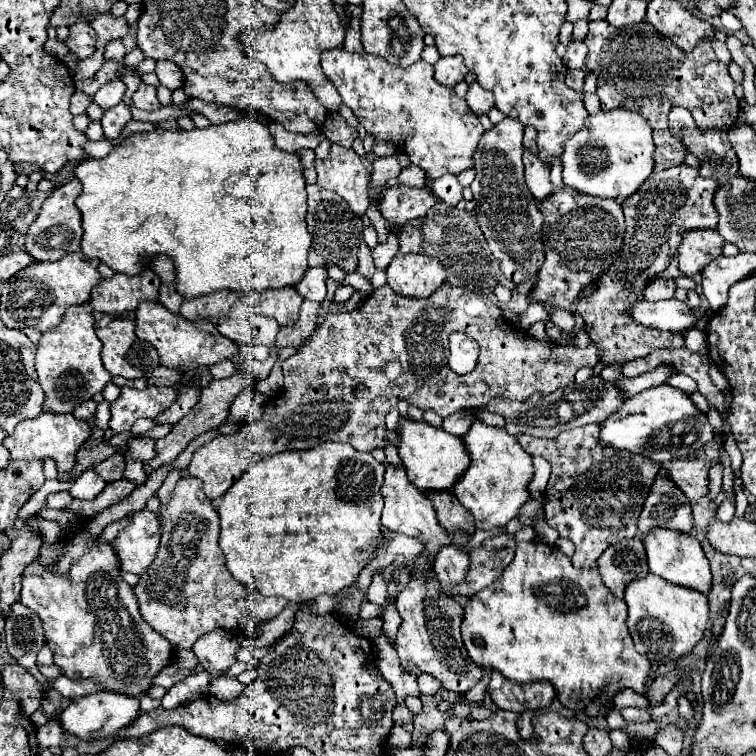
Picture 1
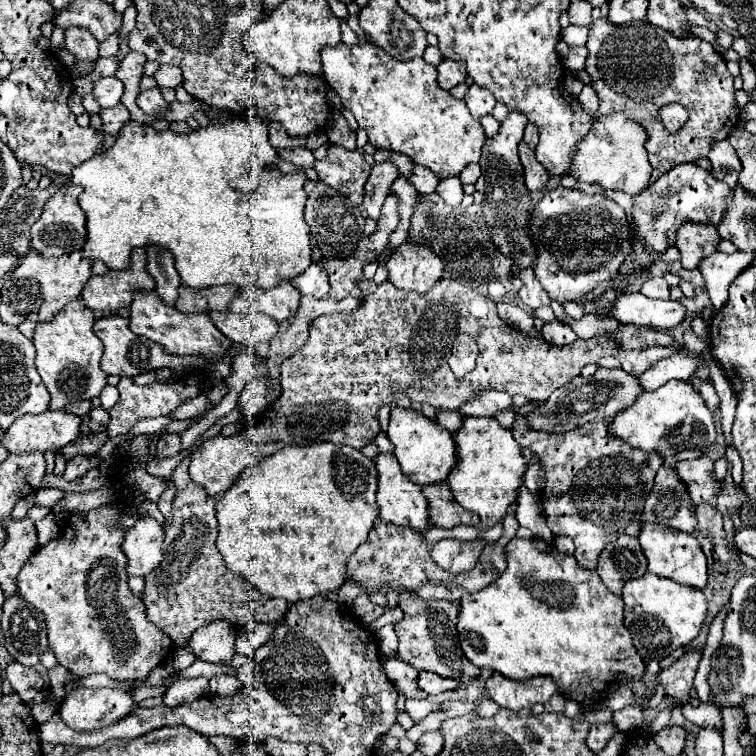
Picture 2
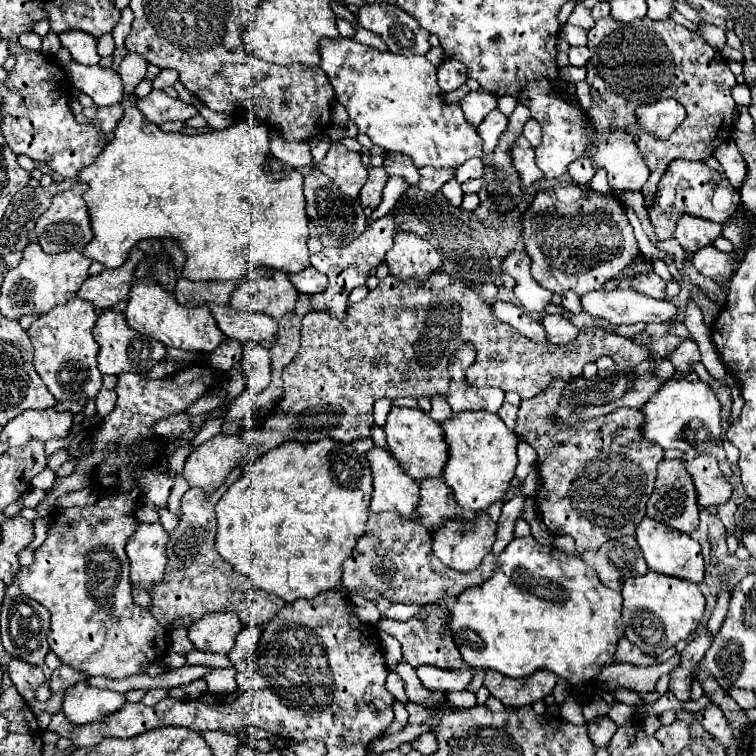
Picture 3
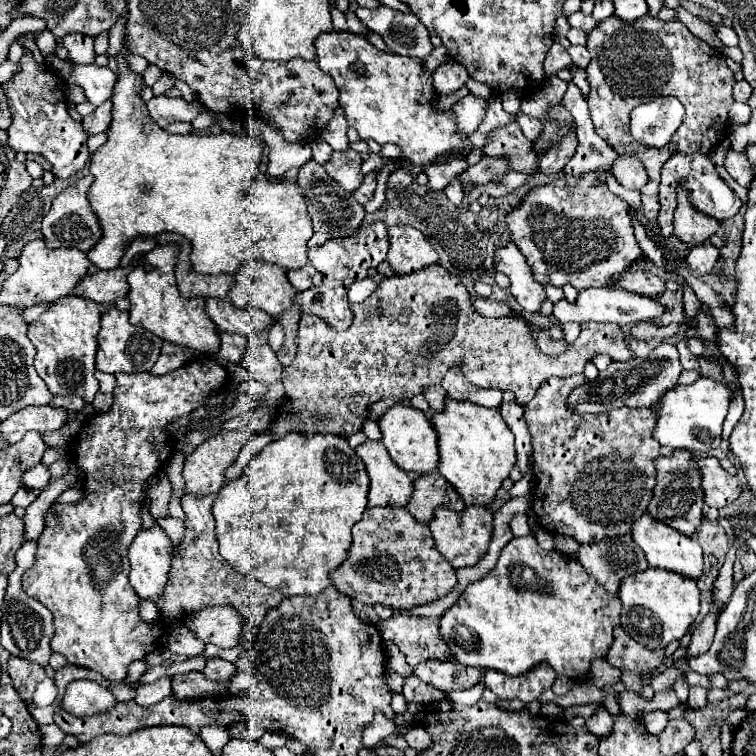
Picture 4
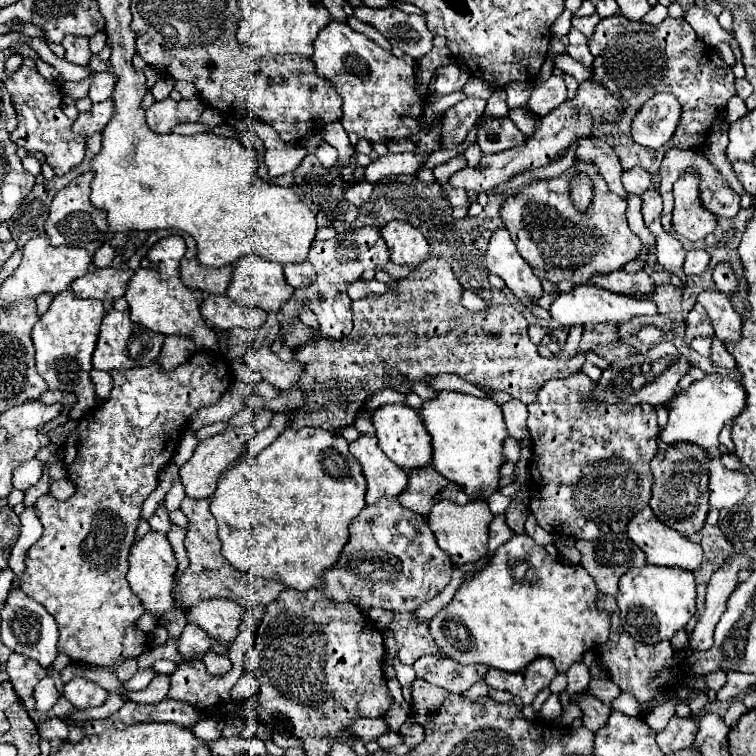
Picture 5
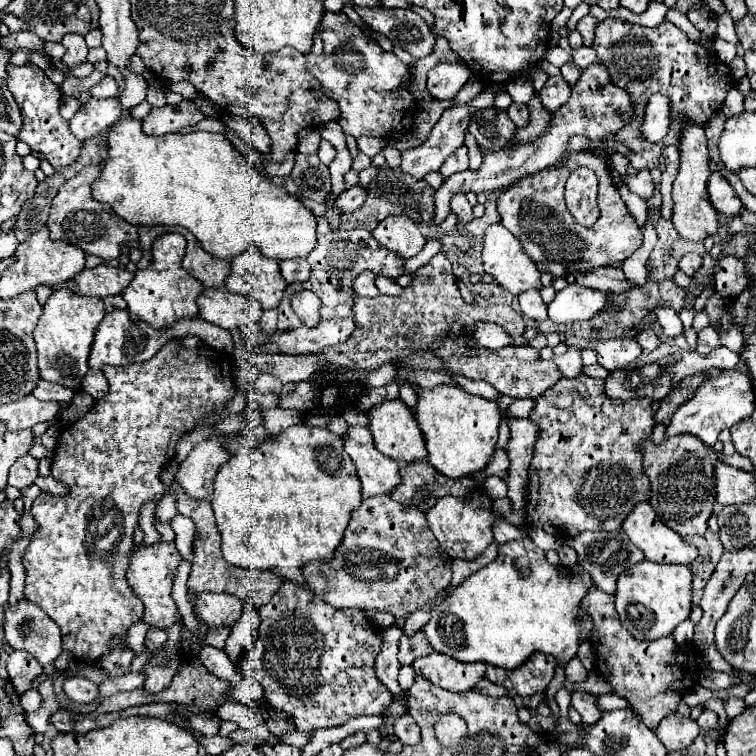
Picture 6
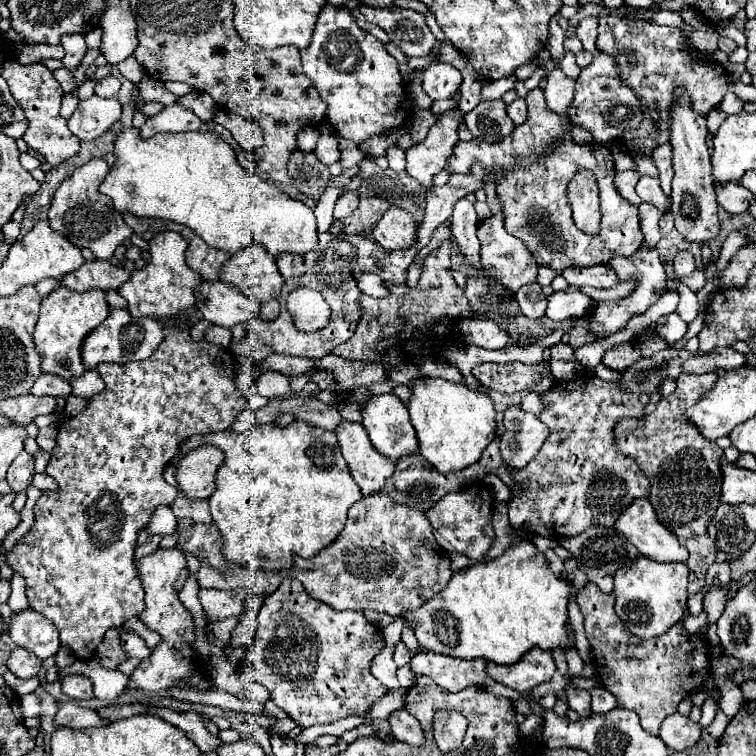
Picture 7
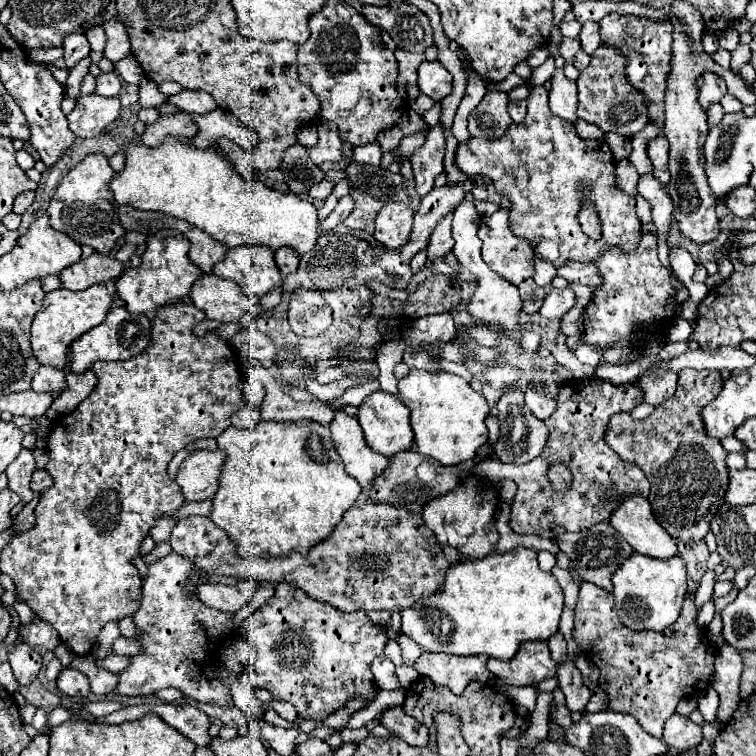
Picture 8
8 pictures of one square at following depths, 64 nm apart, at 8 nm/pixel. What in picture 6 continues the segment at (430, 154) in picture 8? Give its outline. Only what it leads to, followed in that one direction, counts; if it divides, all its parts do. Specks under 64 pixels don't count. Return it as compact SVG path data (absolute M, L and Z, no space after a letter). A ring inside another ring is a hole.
M486 90L486 92L482 92L480 96L476 96L474 100L466 102L466 104L458 104L458 106L448 108L448 110L442 114L442 118L438 120L438 124L432 128L430 138L428 138L422 146L412 148L412 150L406 150L406 152L400 154L400 156L402 156L402 162L400 162L400 166L398 166L396 170L398 170L398 172L406 172L406 174L410 174L410 176L416 176L418 180L420 180L426 172L438 170L438 168L442 166L442 162L444 162L456 148L460 148L460 146L464 144L464 136L466 136L470 118L472 118L476 112L480 112L480 110L484 110L484 108L490 108L494 96L496 96L494 90Z

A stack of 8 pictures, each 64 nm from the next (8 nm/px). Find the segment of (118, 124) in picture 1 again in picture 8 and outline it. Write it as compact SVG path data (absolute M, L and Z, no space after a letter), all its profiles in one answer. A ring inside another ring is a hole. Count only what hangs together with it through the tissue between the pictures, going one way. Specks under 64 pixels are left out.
M90 94L80 96L76 100L76 108L68 114L68 124L78 138L94 138L110 122L114 122L118 114L120 114L118 98L104 98L100 94Z

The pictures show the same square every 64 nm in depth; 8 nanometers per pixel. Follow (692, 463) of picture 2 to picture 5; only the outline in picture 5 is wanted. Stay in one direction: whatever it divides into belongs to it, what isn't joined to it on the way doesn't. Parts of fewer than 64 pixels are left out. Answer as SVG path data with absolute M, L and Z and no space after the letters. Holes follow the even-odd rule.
M712 458L708 462L708 488L710 488L710 498L708 504L712 508L730 508L732 504L738 504L746 494L748 494L748 484L746 484L746 474L742 472L730 472L724 468L720 458Z

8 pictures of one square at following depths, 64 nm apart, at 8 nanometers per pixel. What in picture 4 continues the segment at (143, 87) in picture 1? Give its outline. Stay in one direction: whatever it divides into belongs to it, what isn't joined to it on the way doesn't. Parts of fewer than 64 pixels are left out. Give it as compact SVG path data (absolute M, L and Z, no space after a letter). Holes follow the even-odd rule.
M154 96L150 102L146 102L146 108L150 112L150 118L160 128L166 128L172 122L192 122L200 114L198 102L188 104L182 98L170 98L170 96Z

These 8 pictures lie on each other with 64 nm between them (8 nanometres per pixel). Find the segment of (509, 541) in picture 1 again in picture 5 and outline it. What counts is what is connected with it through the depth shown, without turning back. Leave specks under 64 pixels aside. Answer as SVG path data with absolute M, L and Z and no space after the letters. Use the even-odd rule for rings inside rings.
M380 500L376 504L366 506L358 518L350 524L350 540L342 550L342 558L330 572L324 576L322 590L328 598L336 602L352 602L360 608L386 608L394 614L398 612L416 612L420 604L428 602L436 594L444 590L444 586L452 578L452 562L448 556L438 548L432 530L428 528L426 520L412 510L404 508L396 500Z

